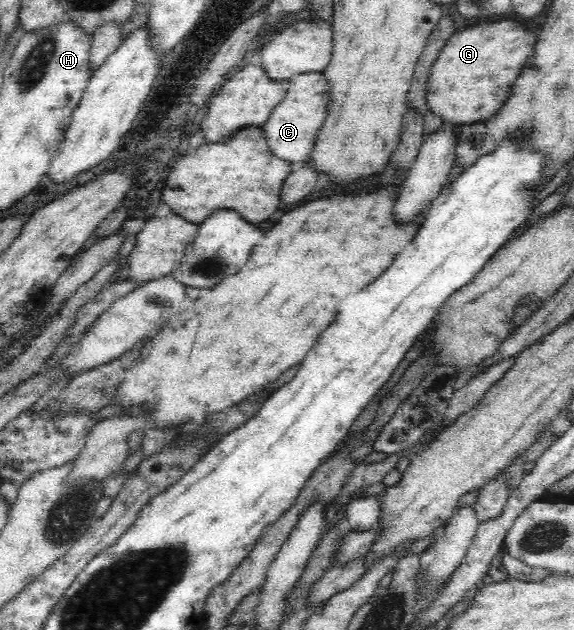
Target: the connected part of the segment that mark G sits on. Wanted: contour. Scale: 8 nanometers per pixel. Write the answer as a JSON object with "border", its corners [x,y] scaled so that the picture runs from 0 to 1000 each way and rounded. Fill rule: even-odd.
{"border":[[[894,33],[841,37],[796,49],[749,108],[742,140],[746,173],[789,202],[855,189],[880,163],[908,100],[929,87],[929,68],[936,68],[936,56]]]}

